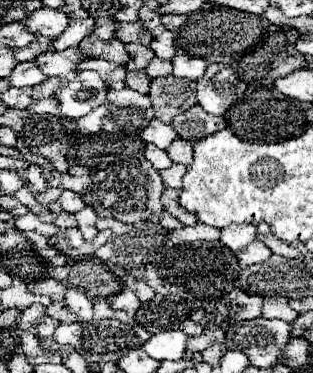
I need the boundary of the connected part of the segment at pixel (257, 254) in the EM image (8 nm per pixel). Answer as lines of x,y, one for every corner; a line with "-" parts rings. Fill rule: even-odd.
255,241
253,245
247,245
245,251
237,253
237,255
239,255
241,265
253,265
253,263
263,263
263,261
267,261
267,259
273,255
273,251
271,251
265,243

